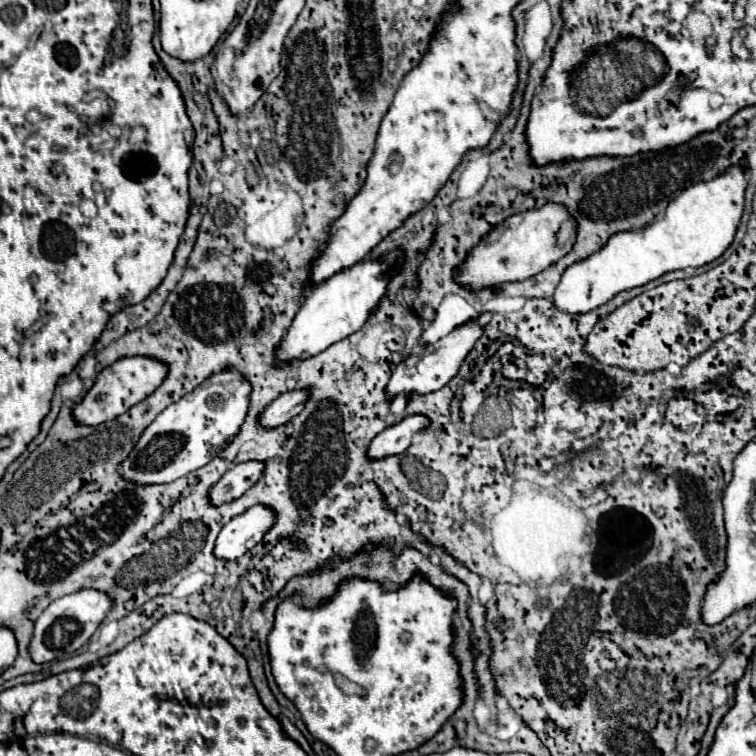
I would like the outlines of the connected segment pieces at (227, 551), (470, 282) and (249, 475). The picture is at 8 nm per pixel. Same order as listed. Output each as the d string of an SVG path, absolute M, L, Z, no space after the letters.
M252 506L244 514L232 518L216 538L214 556L218 560L236 560L252 546L256 546L268 528L274 524L272 510Z
M548 204L540 210L526 210L522 214L514 214L494 226L486 238L482 238L466 260L454 270L454 282L470 292L478 292L504 282L520 282L536 276L556 260L560 260L574 242L576 222L568 218L564 206Z
M242 462L232 466L208 492L208 502L212 506L228 504L240 498L252 484L258 482L264 470L262 462Z

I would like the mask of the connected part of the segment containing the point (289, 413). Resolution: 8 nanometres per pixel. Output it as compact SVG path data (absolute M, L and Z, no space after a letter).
M302 390L284 392L260 412L258 424L266 430L288 424L290 418L300 414L300 410L304 408L304 402L306 402L306 392L302 392Z

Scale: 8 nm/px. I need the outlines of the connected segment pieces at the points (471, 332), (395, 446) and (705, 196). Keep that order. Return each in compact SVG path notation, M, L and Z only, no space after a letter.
M466 322L466 324L458 326L458 328L454 328L448 336L440 338L436 344L424 346L418 352L418 356L408 356L392 372L392 378L390 378L390 382L386 386L388 398L396 398L400 394L406 394L406 396L430 394L430 392L436 392L442 386L446 386L448 380L452 380L458 374L458 368L460 368L462 360L466 358L466 354L472 350L472 346L476 344L476 340L480 336L482 336L482 328L476 322Z
M410 416L410 418L402 420L400 424L388 426L384 432L380 432L372 440L372 444L366 452L366 458L374 462L374 460L382 460L386 456L402 454L410 446L412 436L426 426L428 426L428 418L424 418L424 416Z
M734 164L716 178L682 190L680 196L668 204L664 214L654 218L650 224L612 234L596 254L574 262L564 272L554 292L556 308L568 314L588 312L602 306L622 290L644 286L672 270L700 268L720 258L732 244L740 224L746 184L748 170Z

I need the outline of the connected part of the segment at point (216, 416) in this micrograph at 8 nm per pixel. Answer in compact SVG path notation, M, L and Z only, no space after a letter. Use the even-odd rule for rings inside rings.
M224 370L212 374L196 390L182 396L178 402L162 410L154 422L142 432L138 444L120 464L120 476L138 486L168 484L182 478L204 464L208 464L220 450L224 450L240 430L248 408L250 384L236 374Z

